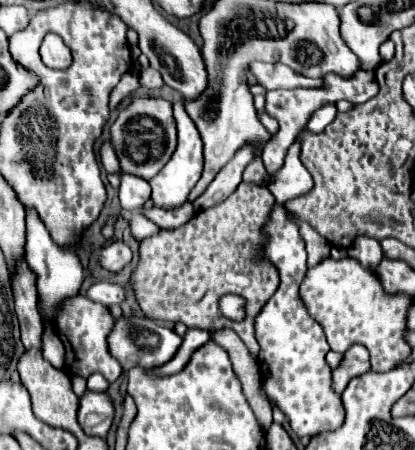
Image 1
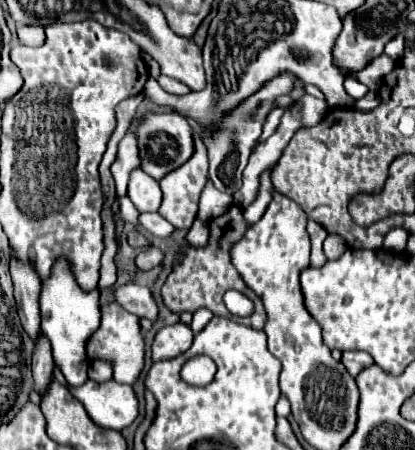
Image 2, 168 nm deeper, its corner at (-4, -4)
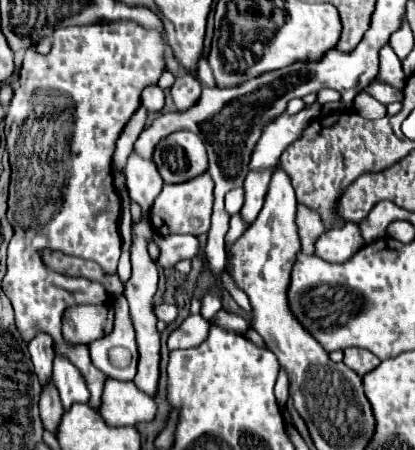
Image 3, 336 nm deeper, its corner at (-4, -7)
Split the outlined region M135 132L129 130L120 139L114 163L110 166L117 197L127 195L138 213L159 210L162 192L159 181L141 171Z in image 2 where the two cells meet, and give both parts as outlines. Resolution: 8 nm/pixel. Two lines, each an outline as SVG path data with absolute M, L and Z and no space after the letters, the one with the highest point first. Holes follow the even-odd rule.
M129 130L120 139L114 163L110 166L115 181L117 197L127 195L127 184L130 174L139 166L140 157L135 132Z
M135 168L127 184L127 196L138 213L154 213L159 210L162 192L159 181L148 176L141 168Z

